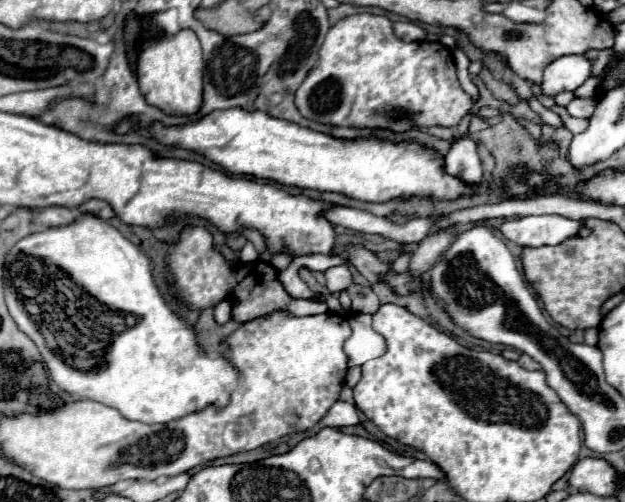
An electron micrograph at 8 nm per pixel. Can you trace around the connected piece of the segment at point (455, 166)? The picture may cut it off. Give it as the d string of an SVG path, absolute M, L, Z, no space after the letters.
M457 138L451 144L451 150L445 154L445 170L453 176L463 178L469 184L483 186L481 160L477 156L477 146L471 138Z

